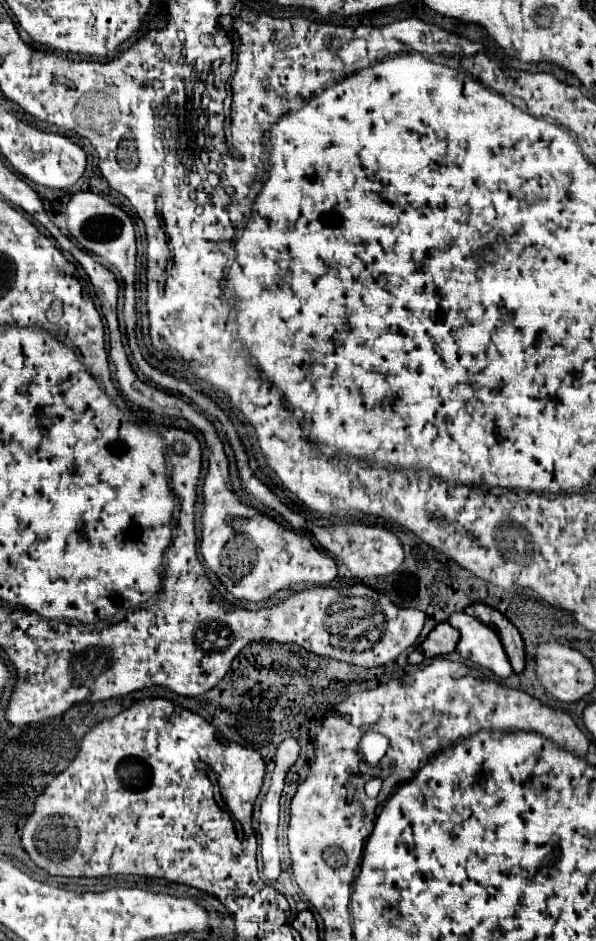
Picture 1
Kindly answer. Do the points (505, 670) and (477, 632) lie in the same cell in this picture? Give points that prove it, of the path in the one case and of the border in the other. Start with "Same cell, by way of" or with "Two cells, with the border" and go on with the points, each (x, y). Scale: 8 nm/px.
Same cell, by way of (494, 649)

